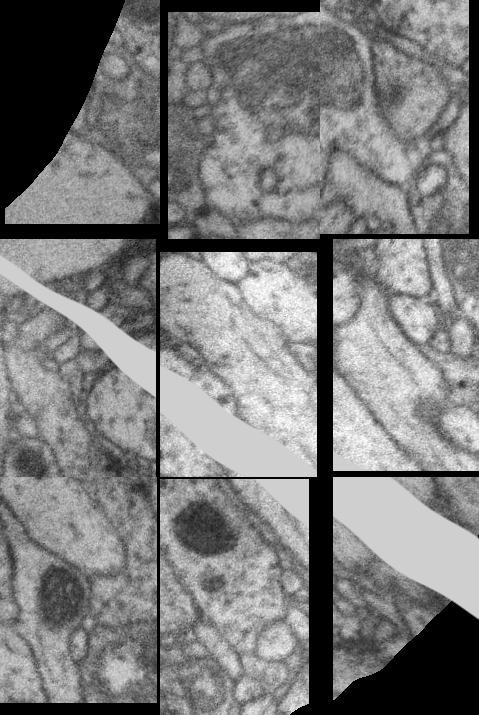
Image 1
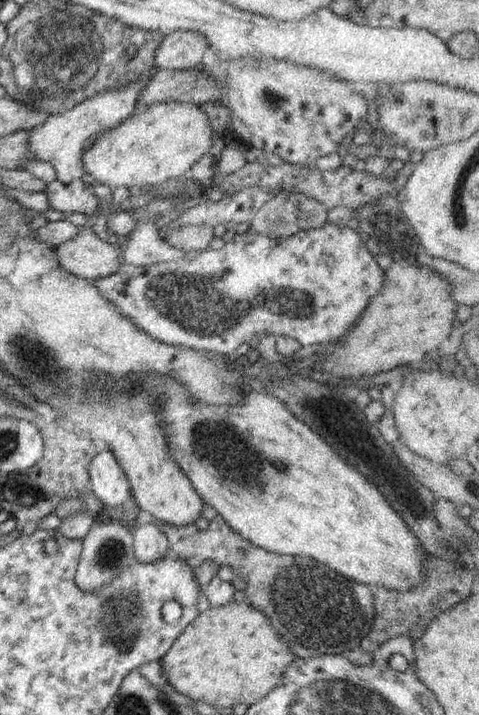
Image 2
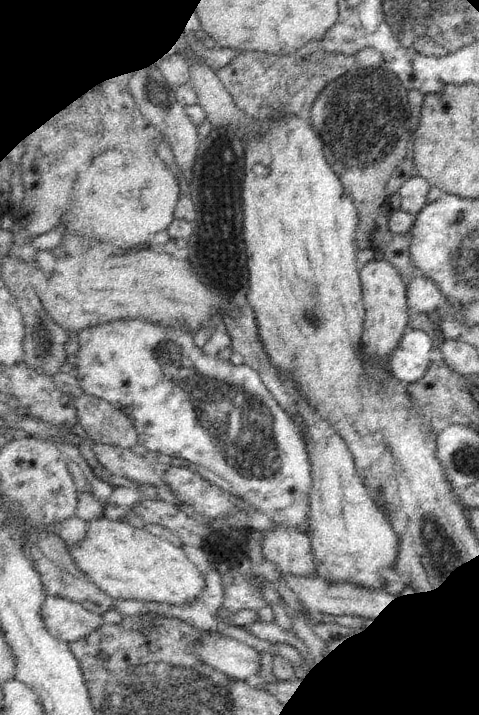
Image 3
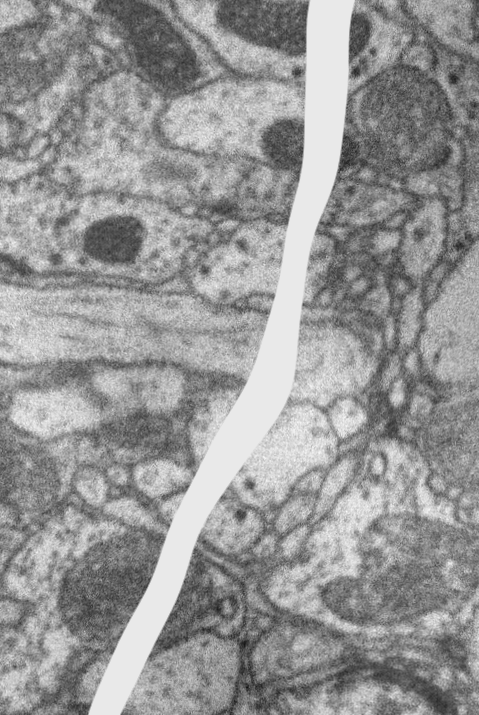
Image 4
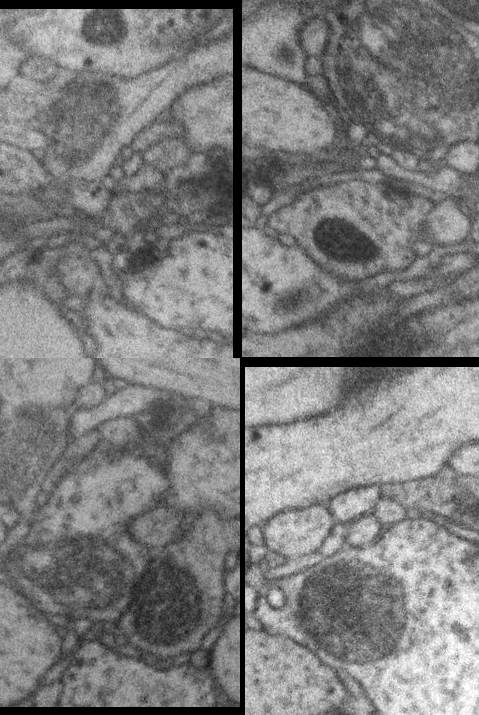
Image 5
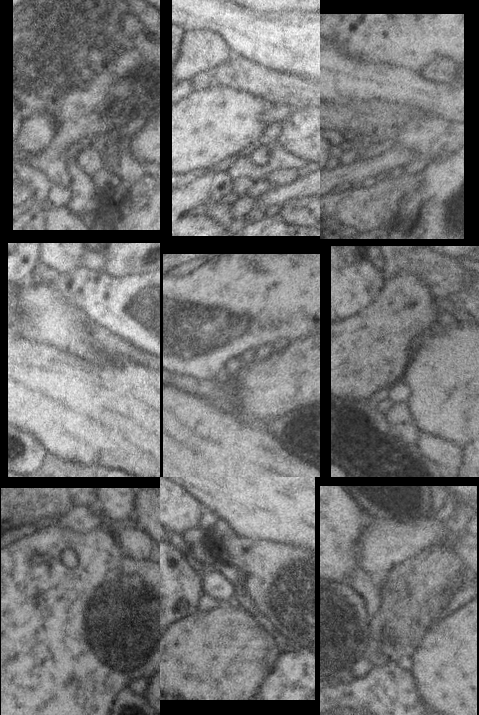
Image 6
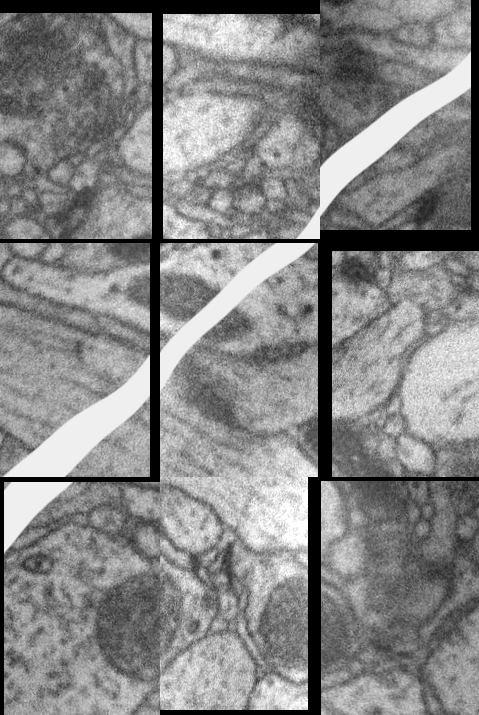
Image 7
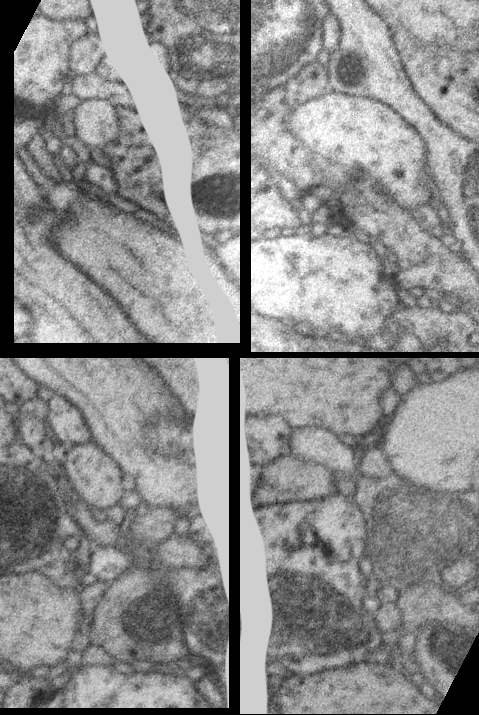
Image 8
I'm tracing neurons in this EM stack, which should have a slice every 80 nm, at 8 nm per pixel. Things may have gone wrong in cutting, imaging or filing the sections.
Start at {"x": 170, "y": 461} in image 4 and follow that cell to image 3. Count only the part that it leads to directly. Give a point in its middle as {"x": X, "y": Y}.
{"x": 409, "y": 360}

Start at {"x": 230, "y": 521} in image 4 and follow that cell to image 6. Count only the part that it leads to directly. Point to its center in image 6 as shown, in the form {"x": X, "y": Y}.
{"x": 173, "y": 507}

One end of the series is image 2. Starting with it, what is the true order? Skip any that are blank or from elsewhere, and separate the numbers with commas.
2, 3, 6, 7, 5, 8, 1, 4

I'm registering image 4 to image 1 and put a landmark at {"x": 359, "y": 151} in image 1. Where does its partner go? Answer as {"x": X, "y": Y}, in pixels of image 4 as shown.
{"x": 301, "y": 574}

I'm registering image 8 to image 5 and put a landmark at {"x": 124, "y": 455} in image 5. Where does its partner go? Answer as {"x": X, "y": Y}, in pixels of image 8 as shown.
{"x": 310, "y": 504}

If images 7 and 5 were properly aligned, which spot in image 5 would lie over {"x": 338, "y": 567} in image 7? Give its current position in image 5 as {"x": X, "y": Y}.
{"x": 142, "y": 541}

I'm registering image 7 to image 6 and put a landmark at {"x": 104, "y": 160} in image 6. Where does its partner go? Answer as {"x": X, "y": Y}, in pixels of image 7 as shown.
{"x": 80, "y": 175}

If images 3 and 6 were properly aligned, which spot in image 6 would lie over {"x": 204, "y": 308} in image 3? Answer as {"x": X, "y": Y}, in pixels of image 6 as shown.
{"x": 302, "y": 381}

